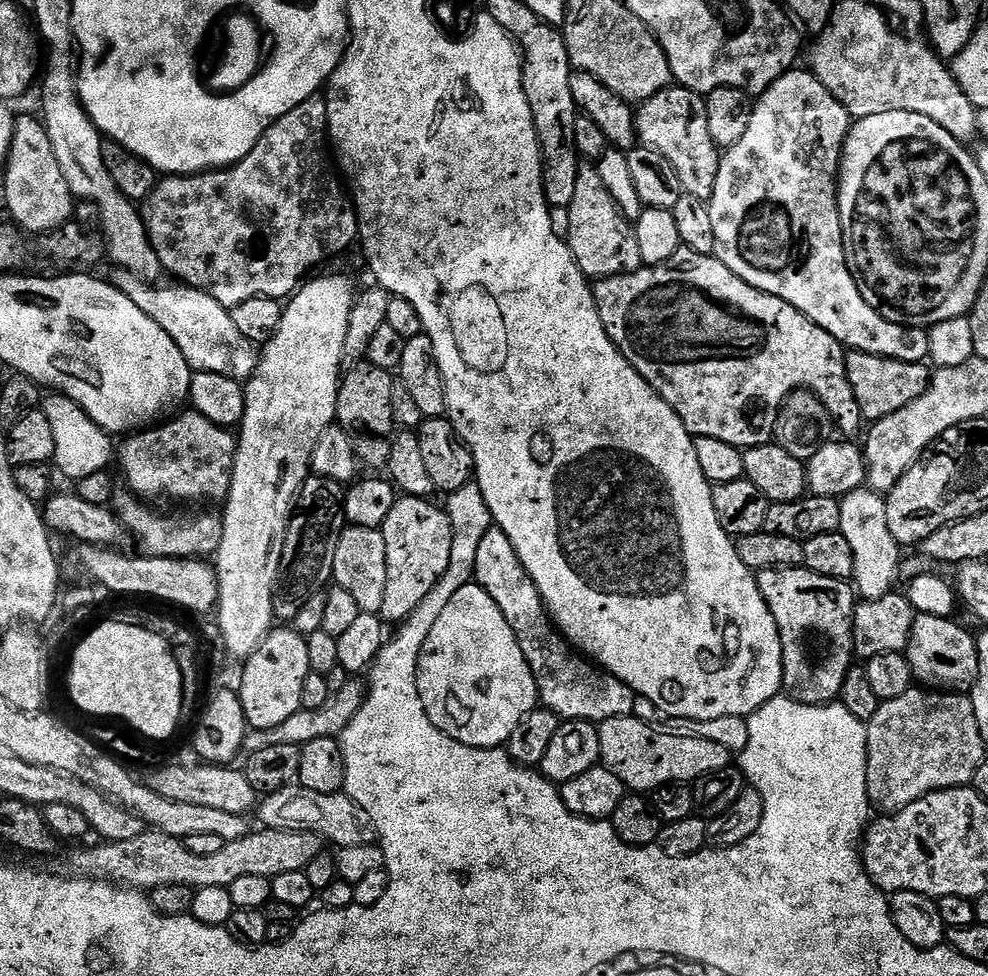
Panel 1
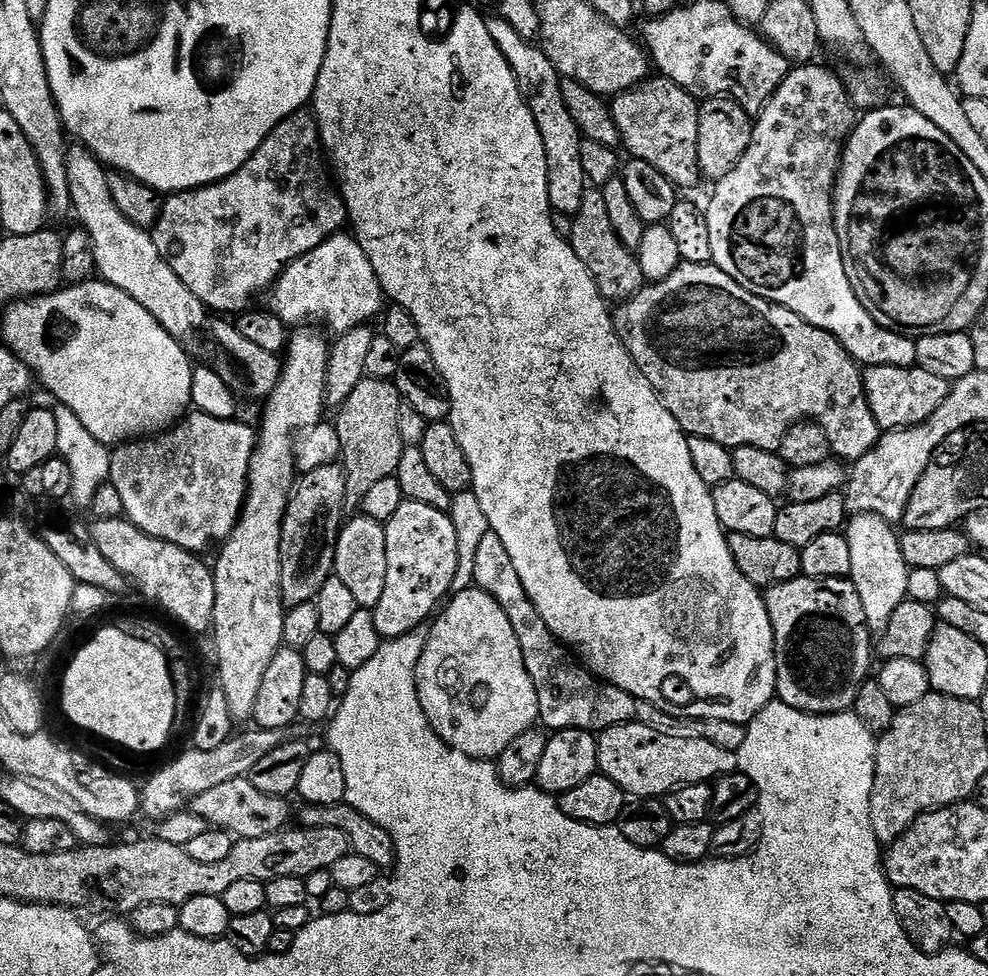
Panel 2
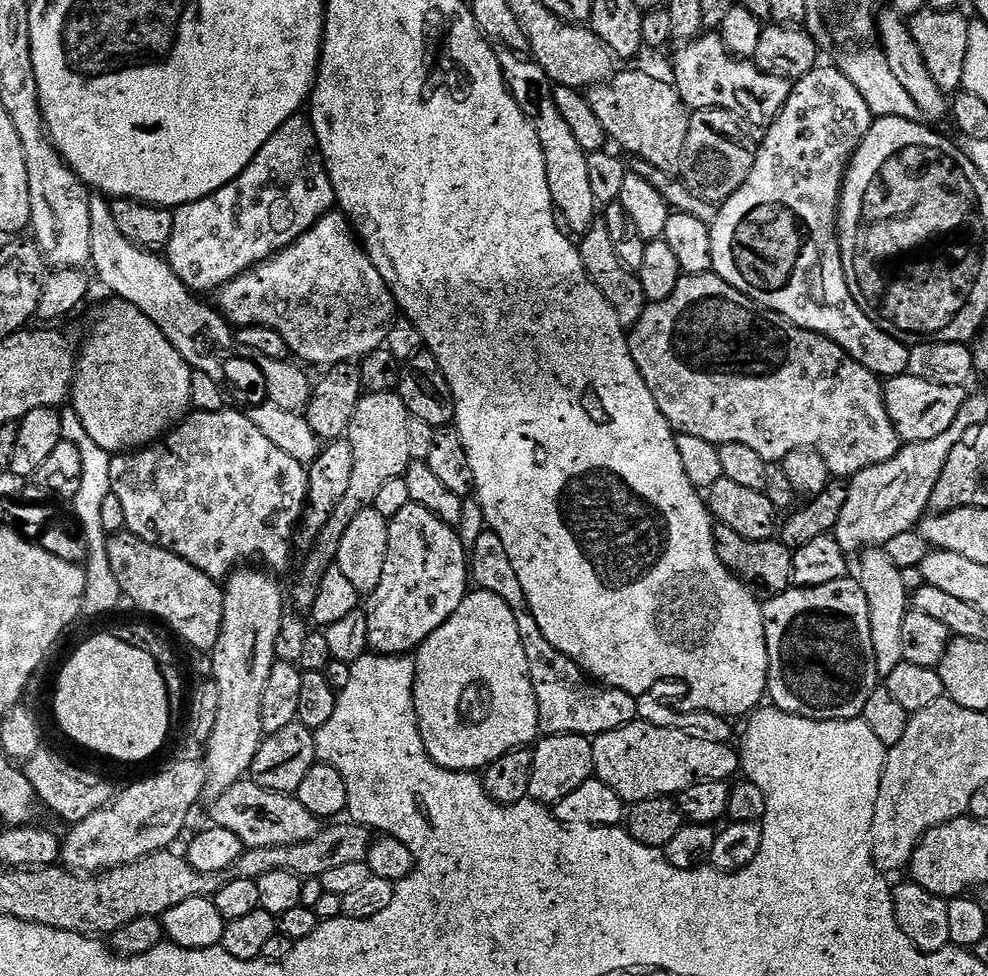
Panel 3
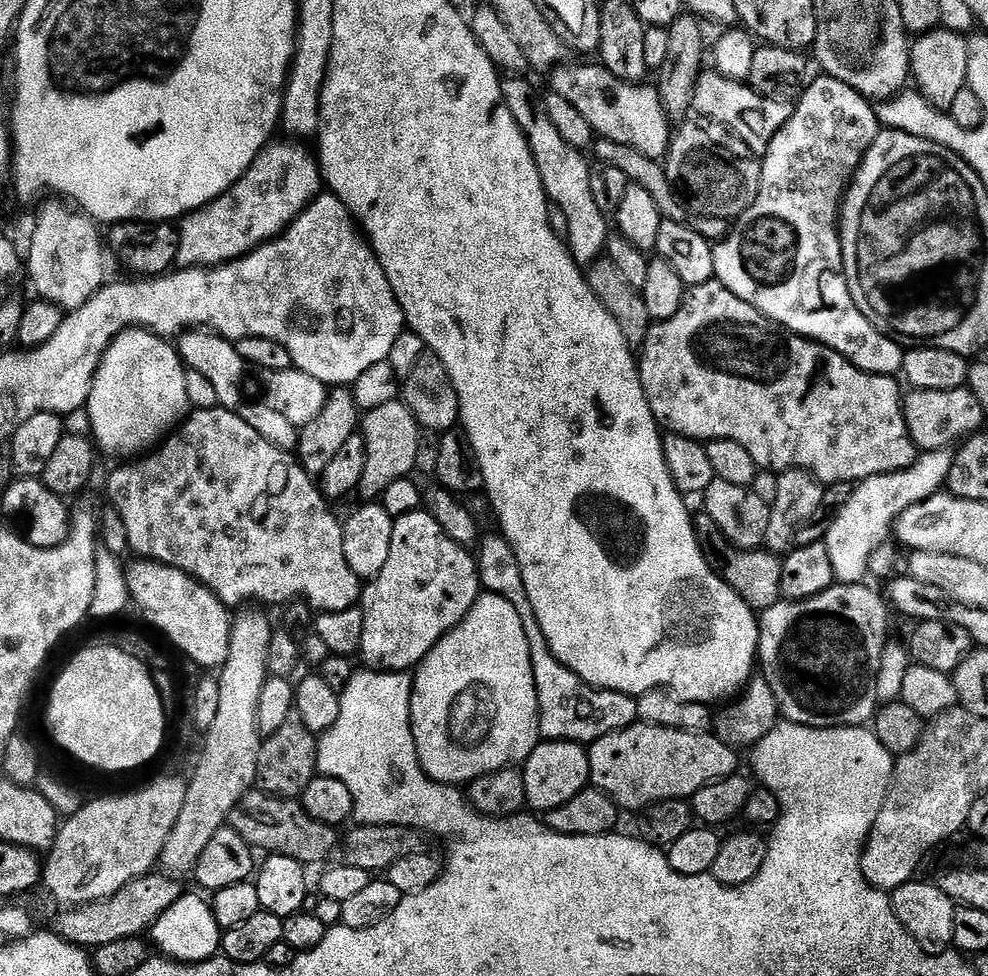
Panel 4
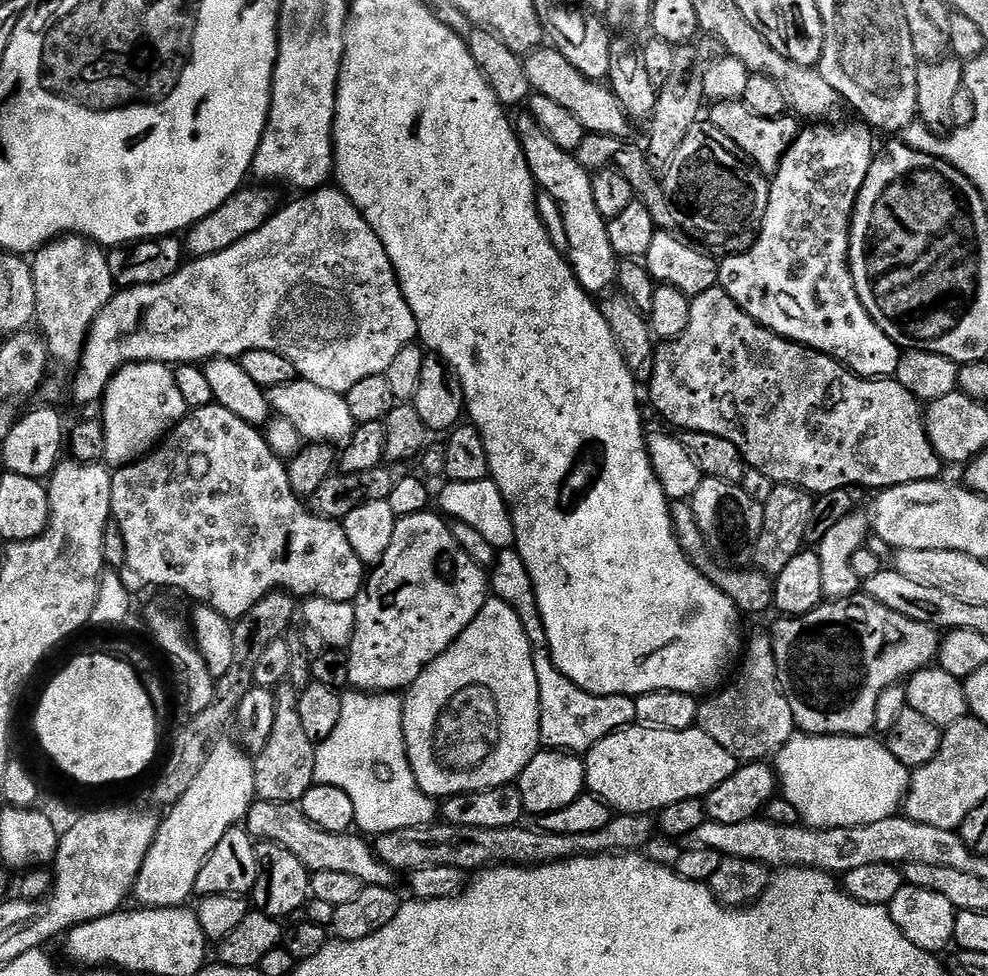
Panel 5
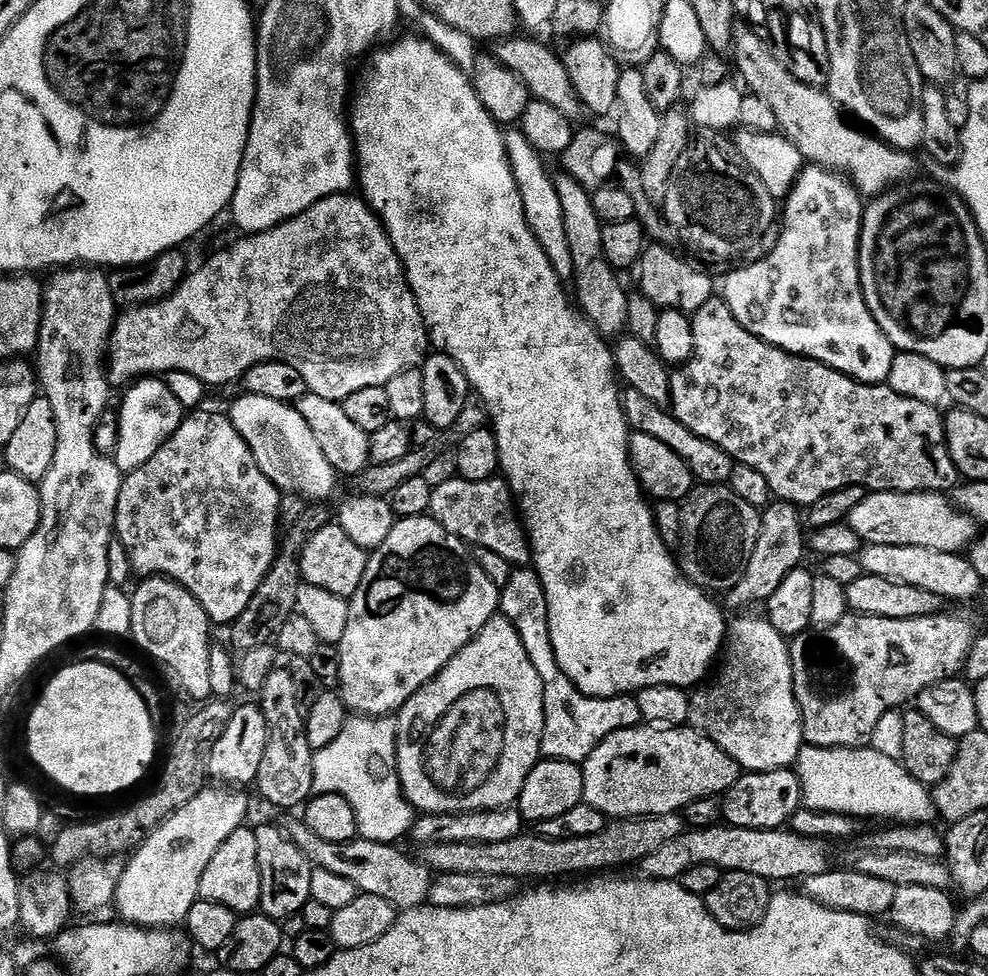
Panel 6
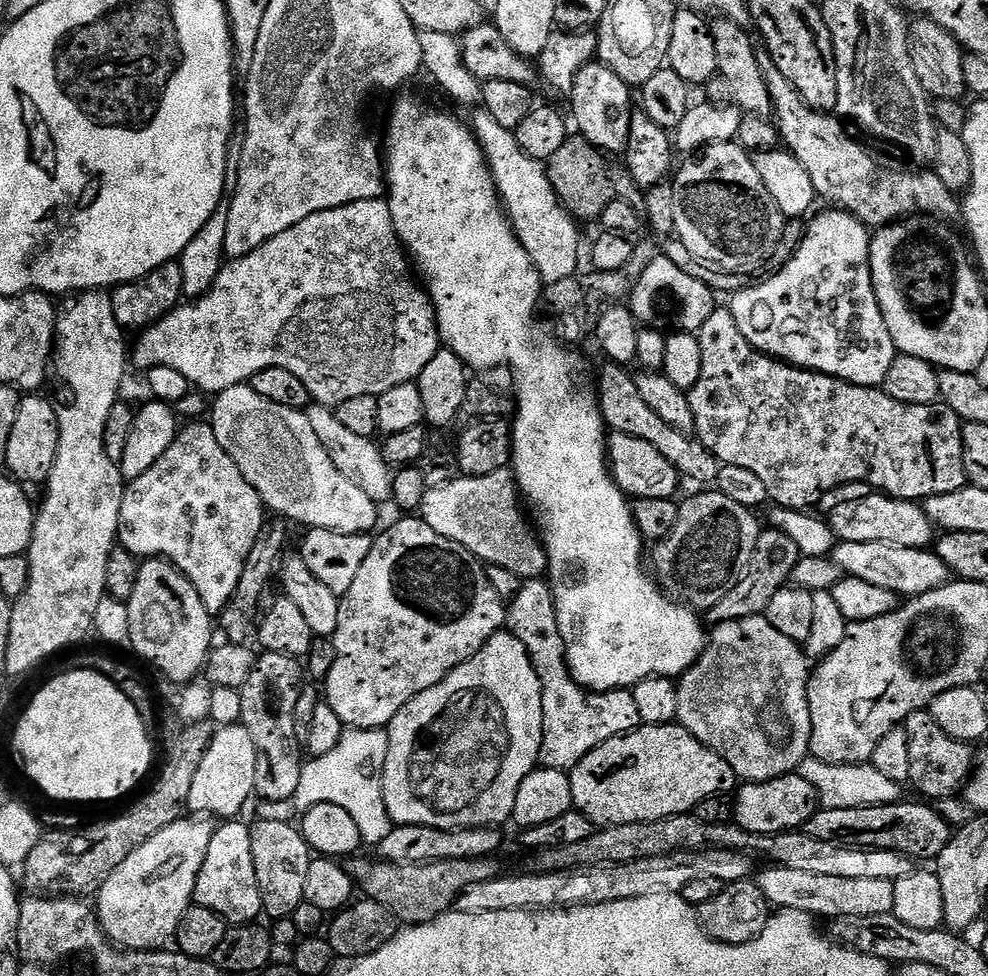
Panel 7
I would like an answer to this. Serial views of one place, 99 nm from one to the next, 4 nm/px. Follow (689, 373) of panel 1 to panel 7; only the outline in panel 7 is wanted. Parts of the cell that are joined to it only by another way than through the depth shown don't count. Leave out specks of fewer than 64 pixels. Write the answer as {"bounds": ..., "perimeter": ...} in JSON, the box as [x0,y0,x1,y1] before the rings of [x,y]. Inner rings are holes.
{"bounds":[687,307,968,510],"perimeter":[[[717,307],[710,314],[710,318],[706,318],[698,335],[702,346],[702,374],[698,374],[698,382],[694,382],[694,386],[687,392],[690,410],[694,410],[695,439],[711,448],[712,453],[719,458],[721,465],[743,466],[744,469],[752,471],[765,484],[768,499],[773,505],[781,508],[808,510],[819,505],[824,492],[834,490],[846,482],[866,482],[877,493],[892,496],[896,500],[913,502],[923,502],[929,496],[938,494],[950,494],[954,490],[962,490],[968,484],[968,475],[962,462],[962,422],[958,418],[958,414],[954,414],[954,410],[950,410],[945,404],[898,402],[898,398],[890,398],[890,394],[886,394],[883,387],[858,386],[821,372],[814,372],[810,368],[797,368],[794,364],[785,364],[775,356],[769,356],[768,353],[754,347],[738,330],[738,322],[734,322],[732,313],[727,307]]]}

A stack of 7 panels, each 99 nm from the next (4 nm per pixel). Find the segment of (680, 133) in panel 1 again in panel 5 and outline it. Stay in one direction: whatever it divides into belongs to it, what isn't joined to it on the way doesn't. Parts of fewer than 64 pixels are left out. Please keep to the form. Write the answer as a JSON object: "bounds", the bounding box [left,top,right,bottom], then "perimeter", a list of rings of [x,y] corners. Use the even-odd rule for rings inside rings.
{"bounds":[524,46,633,138],"perimeter":[[[541,46],[528,53],[524,60],[526,78],[530,78],[530,86],[535,94],[546,94],[546,98],[559,102],[565,110],[570,110],[578,122],[582,122],[585,133],[606,134],[621,138],[631,137],[633,121],[622,110],[618,98],[612,93],[607,83],[586,78],[586,74],[578,74],[566,58],[556,48]]]}

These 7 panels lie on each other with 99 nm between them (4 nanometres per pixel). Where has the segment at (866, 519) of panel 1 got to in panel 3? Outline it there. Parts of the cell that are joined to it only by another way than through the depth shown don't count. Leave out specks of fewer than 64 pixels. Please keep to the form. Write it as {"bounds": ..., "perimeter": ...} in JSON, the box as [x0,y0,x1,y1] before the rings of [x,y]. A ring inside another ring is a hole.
{"bounds":[858,547,910,678],"perimeter":[[[883,547],[865,548],[859,560],[858,579],[862,586],[862,594],[866,594],[866,602],[870,602],[870,642],[874,642],[876,671],[886,678],[890,670],[894,670],[894,666],[905,663],[902,654],[902,622],[906,622],[906,614],[910,610],[910,593],[904,585],[901,568],[890,562]]]}

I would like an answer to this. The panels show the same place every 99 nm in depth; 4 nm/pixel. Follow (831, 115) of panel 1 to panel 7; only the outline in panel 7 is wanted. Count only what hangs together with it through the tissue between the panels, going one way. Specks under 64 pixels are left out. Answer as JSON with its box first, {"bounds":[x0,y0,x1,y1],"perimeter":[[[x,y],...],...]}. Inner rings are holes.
{"bounds":[730,211,898,388],"perimeter":[[[817,211],[807,221],[808,228],[806,224],[795,252],[785,259],[788,261],[769,280],[731,293],[730,311],[734,322],[738,322],[741,334],[769,356],[775,356],[785,364],[794,364],[797,368],[810,368],[851,384],[874,388],[883,385],[890,362],[894,362],[898,353],[874,294],[870,274],[872,236],[868,225],[848,212],[824,211],[828,212]]]}

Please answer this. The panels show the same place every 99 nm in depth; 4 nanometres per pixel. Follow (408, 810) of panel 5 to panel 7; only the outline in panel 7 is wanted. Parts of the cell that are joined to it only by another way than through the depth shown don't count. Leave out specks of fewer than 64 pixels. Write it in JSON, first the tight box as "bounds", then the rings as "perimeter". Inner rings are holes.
{"bounds":[257,728,394,846],"perimeter":[[[348,728],[344,737],[330,750],[330,754],[309,759],[304,764],[302,774],[298,778],[298,790],[291,800],[274,802],[261,801],[257,817],[266,821],[286,821],[291,823],[297,814],[308,812],[322,802],[334,802],[334,806],[342,806],[342,810],[350,813],[358,830],[362,830],[364,844],[378,846],[386,834],[394,827],[390,814],[386,810],[382,776],[386,754],[388,753],[388,733],[378,728]]]}

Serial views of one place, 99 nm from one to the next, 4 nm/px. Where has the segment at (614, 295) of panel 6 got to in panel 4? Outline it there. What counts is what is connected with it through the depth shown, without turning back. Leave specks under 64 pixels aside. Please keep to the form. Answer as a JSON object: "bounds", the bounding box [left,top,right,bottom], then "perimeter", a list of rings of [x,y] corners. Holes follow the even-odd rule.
{"bounds":[503,75,610,266],"perimeter":[[[509,75],[503,81],[504,104],[514,114],[514,122],[528,139],[530,150],[534,154],[534,162],[538,166],[538,174],[542,178],[544,193],[549,201],[566,214],[568,252],[576,259],[577,264],[587,266],[601,259],[608,246],[610,220],[605,213],[598,210],[590,190],[590,170],[592,164],[585,153],[574,150],[563,140],[562,134],[554,122],[550,122],[550,114],[546,114],[544,96],[524,76]]]}

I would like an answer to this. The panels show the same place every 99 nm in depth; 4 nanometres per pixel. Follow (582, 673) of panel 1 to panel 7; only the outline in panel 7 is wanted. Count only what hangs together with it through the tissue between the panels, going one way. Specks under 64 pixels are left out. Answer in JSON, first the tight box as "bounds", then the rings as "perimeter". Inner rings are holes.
{"bounds":[506,579,640,770],"perimeter":[[[547,579],[525,580],[518,594],[506,604],[506,628],[526,646],[530,662],[542,686],[542,746],[540,764],[546,768],[570,770],[590,750],[602,746],[615,736],[625,736],[639,728],[640,715],[631,691],[590,692],[572,677],[564,656],[562,634],[558,630],[558,614]]]}

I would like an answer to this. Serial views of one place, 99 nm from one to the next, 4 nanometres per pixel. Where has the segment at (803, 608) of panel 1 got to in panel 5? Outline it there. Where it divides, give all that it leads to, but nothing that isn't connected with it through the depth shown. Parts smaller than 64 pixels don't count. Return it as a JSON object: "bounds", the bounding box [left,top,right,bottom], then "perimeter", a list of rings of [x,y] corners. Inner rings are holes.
{"bounds":[770,594,942,737],"perimeter":[[[863,594],[831,602],[821,602],[814,610],[810,610],[810,614],[786,616],[777,619],[777,621],[777,624],[770,629],[770,635],[772,645],[774,646],[774,662],[778,666],[778,682],[780,683],[781,690],[784,692],[786,702],[790,702],[790,710],[792,711],[796,728],[801,733],[809,736],[867,737],[876,726],[874,722],[874,709],[878,707],[878,698],[882,698],[882,694],[887,688],[895,688],[901,682],[907,681],[908,677],[913,676],[919,668],[929,667],[937,659],[942,639],[941,633],[933,628],[932,625],[914,622],[902,614],[894,614],[894,610],[882,606],[882,602],[874,602],[874,598]]]}

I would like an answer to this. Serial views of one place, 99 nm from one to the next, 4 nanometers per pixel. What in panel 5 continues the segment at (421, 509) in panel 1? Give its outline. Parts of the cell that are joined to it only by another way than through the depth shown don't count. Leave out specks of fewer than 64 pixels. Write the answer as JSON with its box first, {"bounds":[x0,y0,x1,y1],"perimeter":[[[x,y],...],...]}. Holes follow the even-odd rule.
{"bounds":[346,510,490,693],"perimeter":[[[429,510],[399,517],[394,526],[394,538],[390,538],[390,546],[387,548],[386,554],[382,554],[380,563],[375,565],[375,567],[367,573],[364,589],[356,595],[354,601],[356,605],[354,638],[348,643],[346,649],[348,661],[350,662],[349,685],[357,692],[403,693],[412,685],[414,678],[418,678],[418,674],[422,674],[422,670],[426,666],[430,666],[430,662],[434,662],[434,658],[438,658],[444,653],[444,651],[456,641],[458,634],[462,634],[462,630],[466,630],[466,626],[470,626],[470,622],[474,622],[478,610],[482,610],[482,606],[489,599],[490,580],[486,575],[485,569],[481,568],[479,564],[476,564],[474,558],[470,558],[470,554],[466,554],[466,550],[462,550],[462,546],[458,546],[458,542],[454,542],[454,534],[452,533],[449,521],[445,519],[443,515]]]}

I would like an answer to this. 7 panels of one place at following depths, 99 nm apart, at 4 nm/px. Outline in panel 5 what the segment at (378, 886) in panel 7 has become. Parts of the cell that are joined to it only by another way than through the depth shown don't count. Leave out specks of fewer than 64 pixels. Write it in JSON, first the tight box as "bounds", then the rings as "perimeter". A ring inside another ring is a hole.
{"bounds":[246,799,398,888],"perimeter":[[[257,799],[248,811],[246,827],[253,840],[265,844],[280,844],[286,850],[290,850],[290,854],[294,854],[298,862],[305,864],[309,873],[335,870],[338,874],[351,874],[370,888],[374,886],[390,888],[397,883],[395,880],[398,880],[398,873],[390,866],[386,866],[382,858],[378,858],[375,847],[369,841],[367,844],[364,841],[367,839],[363,835],[352,830],[347,832],[322,830],[314,826],[296,804],[279,804]]]}

